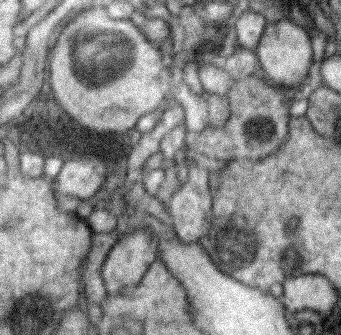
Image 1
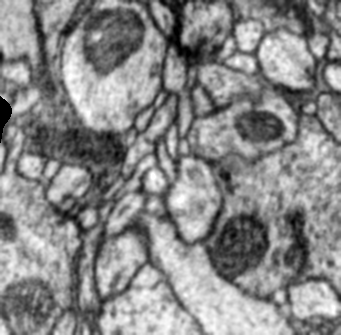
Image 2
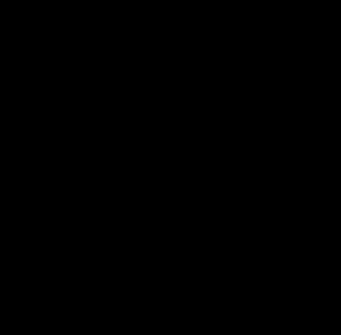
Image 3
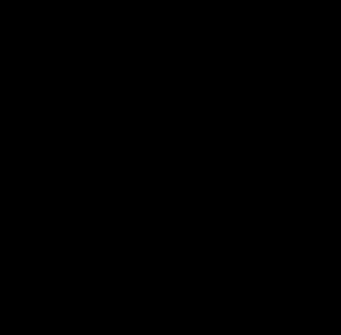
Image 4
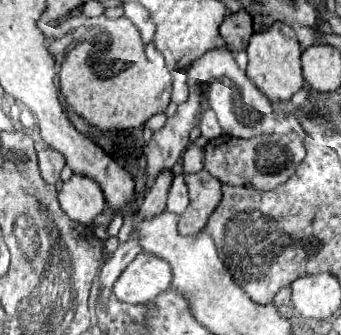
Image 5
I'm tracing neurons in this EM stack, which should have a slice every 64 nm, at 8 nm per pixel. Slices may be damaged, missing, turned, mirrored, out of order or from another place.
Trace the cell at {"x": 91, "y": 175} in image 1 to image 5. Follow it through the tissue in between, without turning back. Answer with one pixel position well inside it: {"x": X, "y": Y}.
{"x": 82, "y": 198}

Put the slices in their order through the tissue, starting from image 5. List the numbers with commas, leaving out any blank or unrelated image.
5, 2, 1

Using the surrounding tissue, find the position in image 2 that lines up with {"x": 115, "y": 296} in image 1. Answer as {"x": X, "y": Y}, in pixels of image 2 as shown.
{"x": 105, "y": 295}

